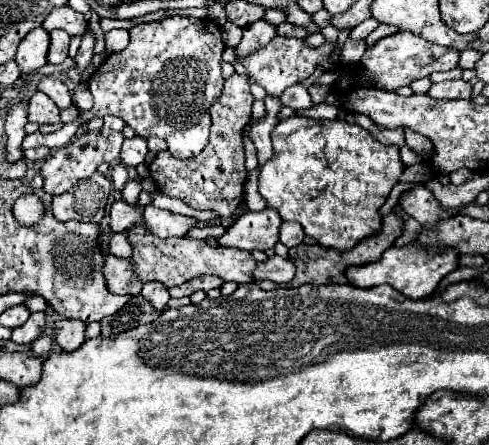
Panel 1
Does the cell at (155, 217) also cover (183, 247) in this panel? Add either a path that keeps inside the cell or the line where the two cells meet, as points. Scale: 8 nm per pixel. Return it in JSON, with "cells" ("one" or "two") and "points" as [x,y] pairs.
{"cells":"two","points":[[143,218],[146,223],[146,228],[151,229],[151,233],[153,233],[154,236],[162,237],[163,239],[168,239],[171,237],[184,237]]}

